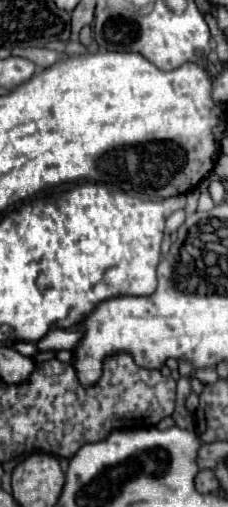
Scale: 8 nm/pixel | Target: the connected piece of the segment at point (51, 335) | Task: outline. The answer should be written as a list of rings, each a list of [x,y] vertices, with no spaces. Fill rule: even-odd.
[[[51,330],[35,346],[37,350],[71,350],[81,340],[81,330]]]

